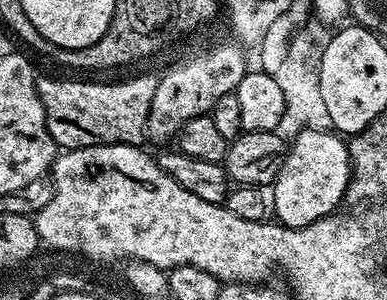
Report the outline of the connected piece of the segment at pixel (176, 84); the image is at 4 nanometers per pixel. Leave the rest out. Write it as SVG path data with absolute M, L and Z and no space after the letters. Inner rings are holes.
M223 42L220 46L211 46L204 54L195 54L188 62L175 66L167 75L162 75L157 84L157 92L153 92L153 104L147 121L148 139L159 144L176 137L179 129L202 114L210 114L213 104L221 100L221 96L234 94L247 72L244 60L244 47L235 42Z

